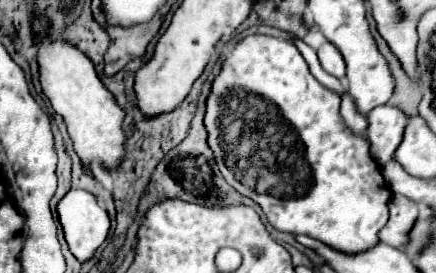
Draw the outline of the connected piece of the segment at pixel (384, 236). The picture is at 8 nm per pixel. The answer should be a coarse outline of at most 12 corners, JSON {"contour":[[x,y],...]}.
{"contour":[[392,194],[390,218],[380,242],[404,248],[420,206]]}

